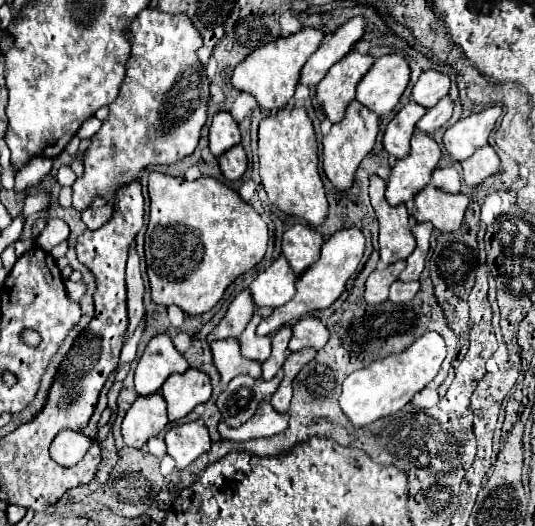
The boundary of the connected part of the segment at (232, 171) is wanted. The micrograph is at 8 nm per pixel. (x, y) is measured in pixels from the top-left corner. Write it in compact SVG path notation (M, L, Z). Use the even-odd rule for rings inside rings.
M234 145L232 149L228 149L226 153L222 153L218 157L218 161L220 161L220 169L222 169L224 177L230 181L240 179L246 171L246 153L244 153L242 145Z

